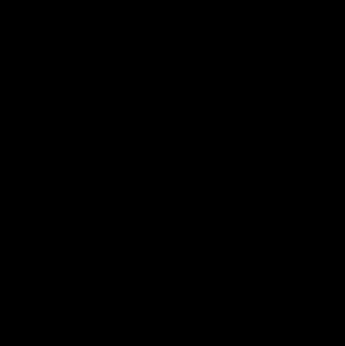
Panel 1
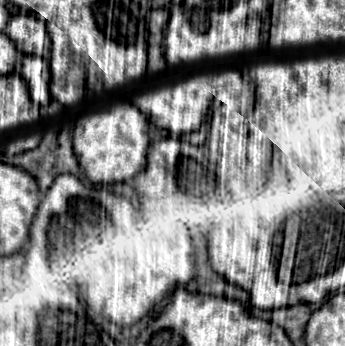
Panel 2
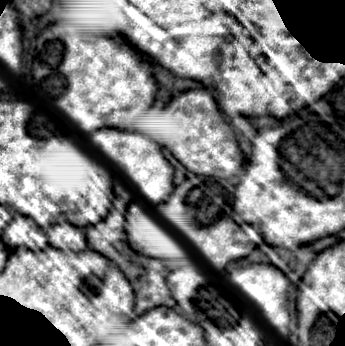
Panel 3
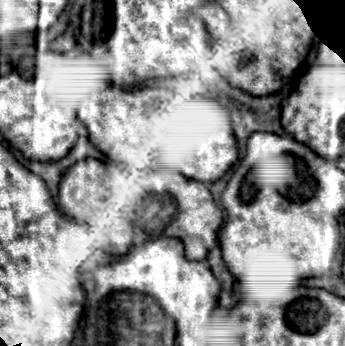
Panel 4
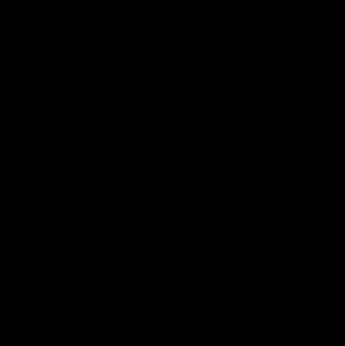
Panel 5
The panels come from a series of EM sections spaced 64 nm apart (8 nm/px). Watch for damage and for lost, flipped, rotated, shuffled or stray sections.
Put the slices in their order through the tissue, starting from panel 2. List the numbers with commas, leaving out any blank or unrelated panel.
2, 4, 3

